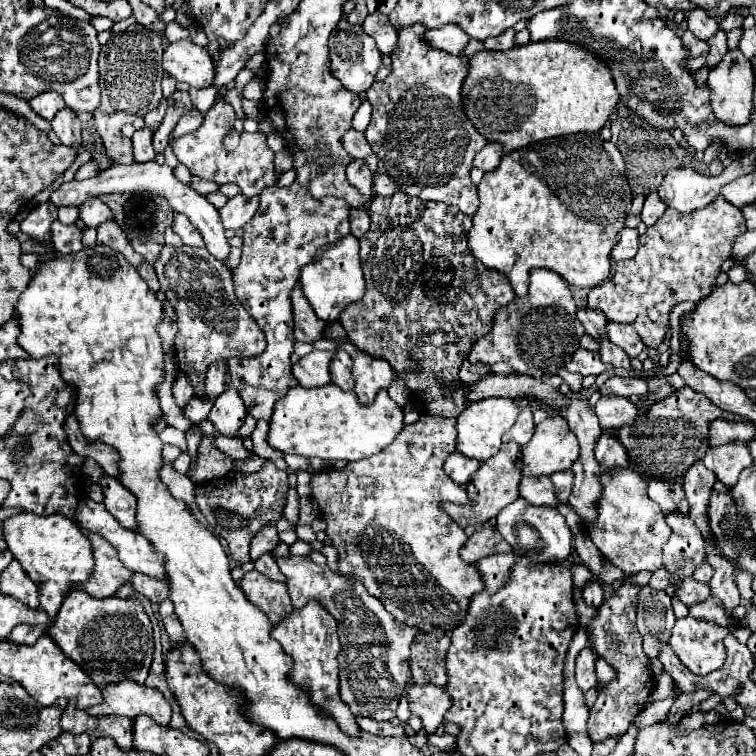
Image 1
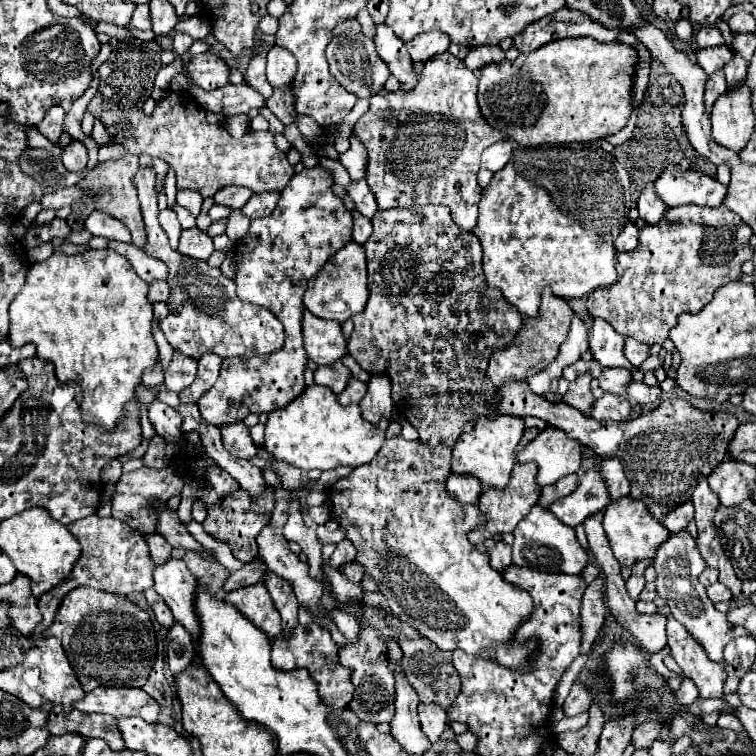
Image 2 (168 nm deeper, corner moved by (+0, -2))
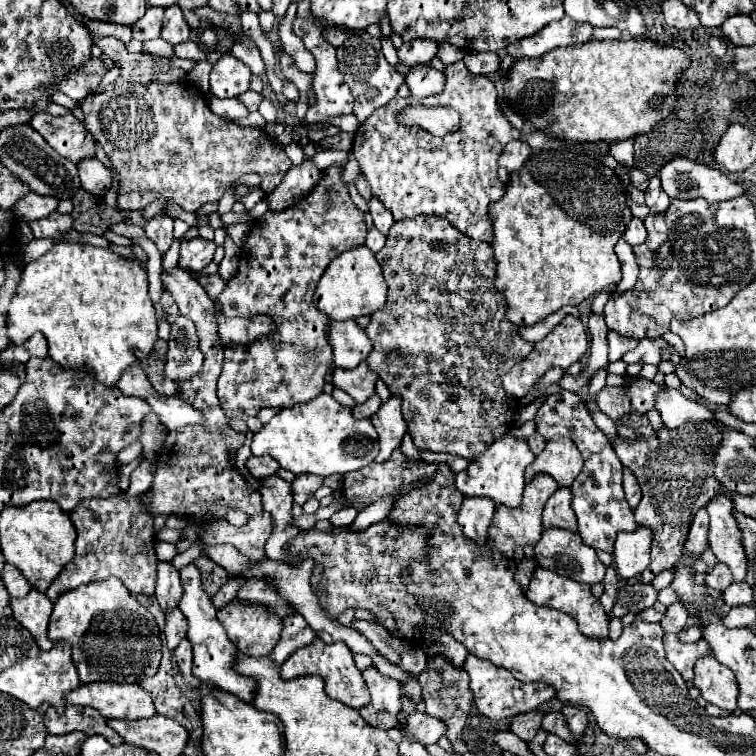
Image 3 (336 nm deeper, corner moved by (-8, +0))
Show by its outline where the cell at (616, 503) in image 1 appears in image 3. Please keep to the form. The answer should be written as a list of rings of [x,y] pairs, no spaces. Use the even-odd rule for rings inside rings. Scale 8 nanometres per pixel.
[[[637,525],[635,531],[619,531],[613,547],[613,559],[617,565],[617,573],[623,579],[641,575],[649,565],[649,549],[651,549],[653,533],[651,529]]]

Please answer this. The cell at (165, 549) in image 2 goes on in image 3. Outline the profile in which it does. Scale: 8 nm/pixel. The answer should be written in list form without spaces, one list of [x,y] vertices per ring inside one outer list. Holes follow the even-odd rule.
[[[159,561],[157,571],[159,571],[159,575],[157,575],[155,597],[161,605],[161,609],[177,607],[177,601],[179,601],[179,595],[181,595],[179,569],[175,569],[171,561]]]

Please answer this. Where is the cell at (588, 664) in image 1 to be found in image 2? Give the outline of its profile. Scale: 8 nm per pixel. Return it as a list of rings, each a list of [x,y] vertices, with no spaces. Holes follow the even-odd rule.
[[[575,683],[571,687],[571,693],[569,697],[565,699],[563,703],[563,713],[565,717],[573,717],[573,715],[579,715],[579,713],[585,713],[589,711],[589,705],[591,705],[591,697],[589,697],[589,689],[587,685],[581,685],[581,683]]]

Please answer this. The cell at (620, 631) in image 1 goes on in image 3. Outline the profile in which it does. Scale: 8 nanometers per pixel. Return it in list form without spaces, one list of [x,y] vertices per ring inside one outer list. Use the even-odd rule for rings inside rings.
[[[705,421],[703,425],[681,425],[677,429],[667,429],[663,425],[653,431],[651,437],[623,439],[617,435],[611,441],[621,463],[635,473],[643,491],[643,499],[635,509],[635,521],[653,531],[651,565],[641,573],[643,583],[651,583],[657,573],[673,567],[683,551],[691,517],[705,507],[711,497],[721,493],[723,485],[713,475],[721,441],[723,431],[713,421]]]

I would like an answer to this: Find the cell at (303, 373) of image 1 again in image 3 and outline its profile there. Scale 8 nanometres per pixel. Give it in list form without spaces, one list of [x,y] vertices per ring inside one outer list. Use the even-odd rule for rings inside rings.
[[[361,361],[355,369],[335,369],[333,371],[333,385],[349,393],[355,403],[367,401],[371,393],[375,393],[377,373],[371,373],[367,361]]]

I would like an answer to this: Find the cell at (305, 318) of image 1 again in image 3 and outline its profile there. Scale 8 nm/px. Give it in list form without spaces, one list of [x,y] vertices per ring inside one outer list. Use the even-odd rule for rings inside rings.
[[[355,321],[335,323],[327,327],[327,341],[333,347],[333,365],[353,369],[371,351],[371,341]]]

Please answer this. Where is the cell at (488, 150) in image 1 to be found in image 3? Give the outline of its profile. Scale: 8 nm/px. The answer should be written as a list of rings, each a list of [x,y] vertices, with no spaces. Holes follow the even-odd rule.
[[[511,141],[505,145],[501,157],[499,157],[499,167],[505,167],[507,171],[517,171],[525,159],[531,155],[531,147],[523,141]]]

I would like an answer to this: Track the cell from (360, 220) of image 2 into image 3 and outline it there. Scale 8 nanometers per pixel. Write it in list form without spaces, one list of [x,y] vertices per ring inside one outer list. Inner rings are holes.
[[[371,227],[369,233],[367,233],[367,241],[365,241],[365,245],[367,245],[373,253],[377,253],[377,251],[385,245],[385,235],[379,233],[375,227]]]

